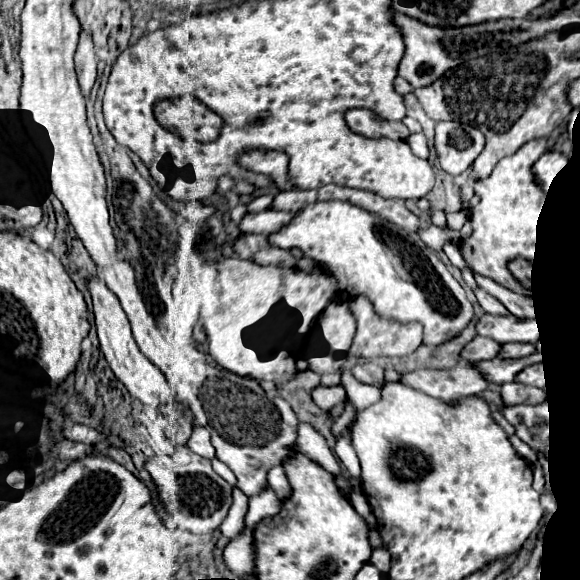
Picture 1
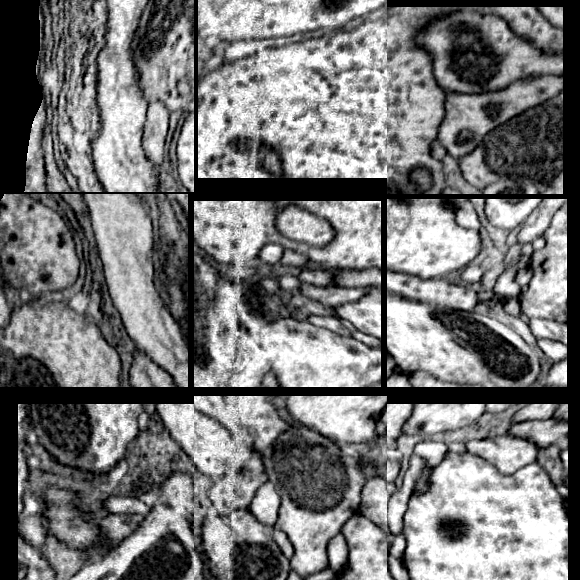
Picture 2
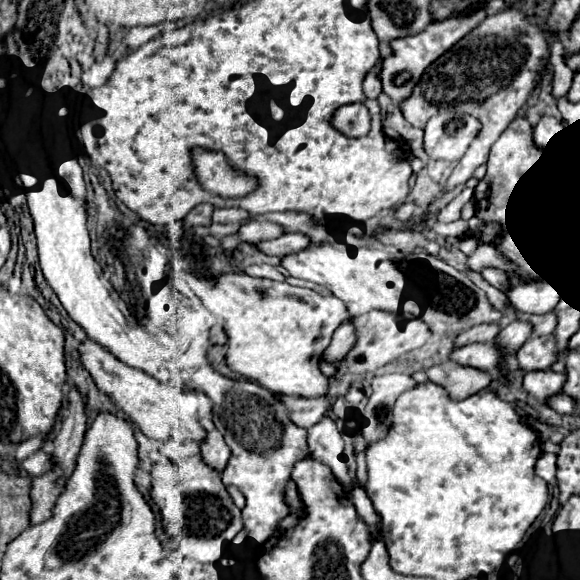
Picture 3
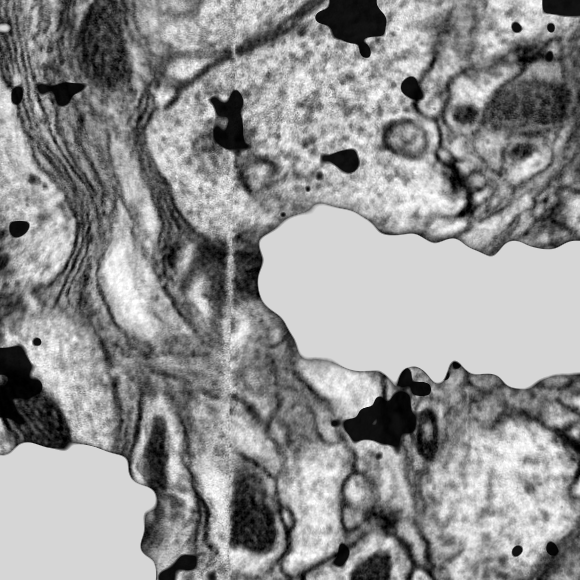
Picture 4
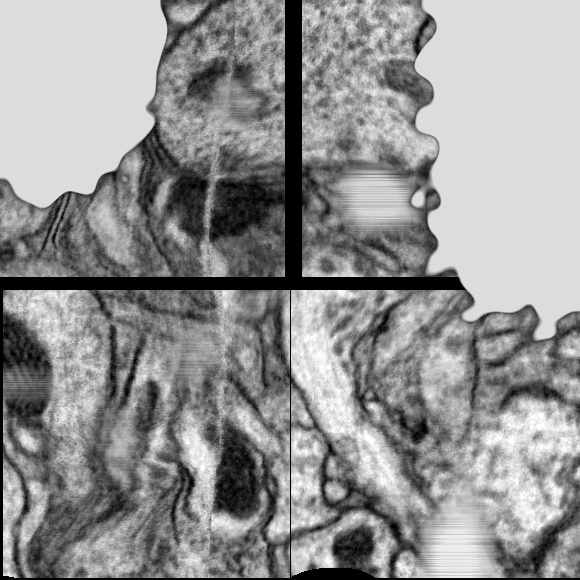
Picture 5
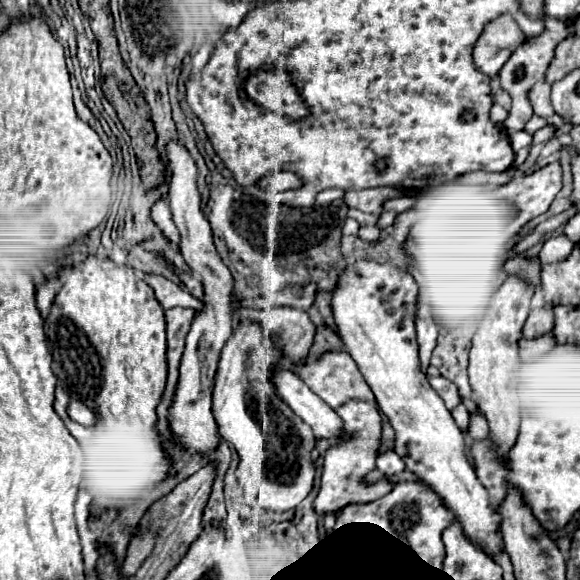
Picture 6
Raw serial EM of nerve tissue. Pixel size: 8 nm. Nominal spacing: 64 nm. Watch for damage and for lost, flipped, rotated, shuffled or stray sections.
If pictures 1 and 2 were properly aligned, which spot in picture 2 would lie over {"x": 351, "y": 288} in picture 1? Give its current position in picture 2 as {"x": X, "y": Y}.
{"x": 403, "y": 365}

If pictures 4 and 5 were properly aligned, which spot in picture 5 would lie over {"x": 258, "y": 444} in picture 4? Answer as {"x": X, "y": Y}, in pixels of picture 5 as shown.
{"x": 247, "y": 423}

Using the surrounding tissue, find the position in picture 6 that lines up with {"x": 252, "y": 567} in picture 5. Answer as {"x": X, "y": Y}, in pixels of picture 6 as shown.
{"x": 300, "y": 543}

